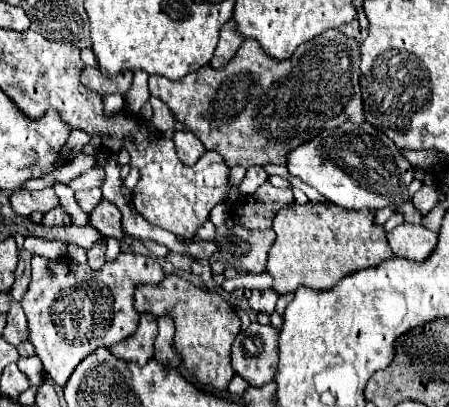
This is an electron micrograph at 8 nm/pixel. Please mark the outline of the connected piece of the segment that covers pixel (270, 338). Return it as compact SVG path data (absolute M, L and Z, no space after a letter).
M256 321L236 335L232 345L232 367L250 385L260 387L276 379L278 335L280 329Z

